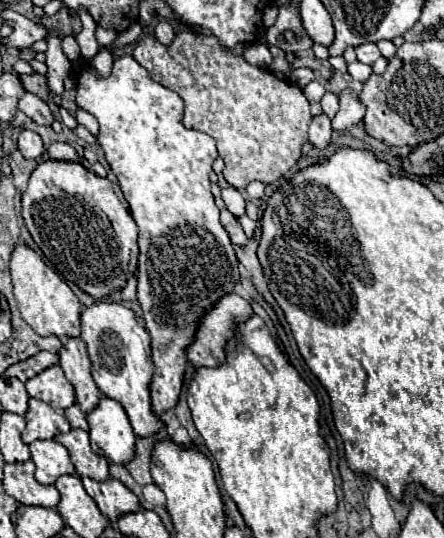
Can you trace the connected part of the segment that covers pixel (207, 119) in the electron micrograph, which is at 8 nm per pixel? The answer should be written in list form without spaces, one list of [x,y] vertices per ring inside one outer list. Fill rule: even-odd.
[[[180,31],[168,47],[158,43],[154,35],[144,35],[138,41],[132,57],[150,73],[154,81],[176,91],[184,99],[186,127],[204,131],[216,139],[218,155],[224,159],[222,175],[238,191],[244,189],[250,181],[276,183],[298,163],[300,149],[308,139],[308,125],[312,119],[310,103],[298,87],[288,85],[266,69],[246,63],[244,57],[232,55],[228,49],[220,47],[214,35],[202,37],[192,31]]]

